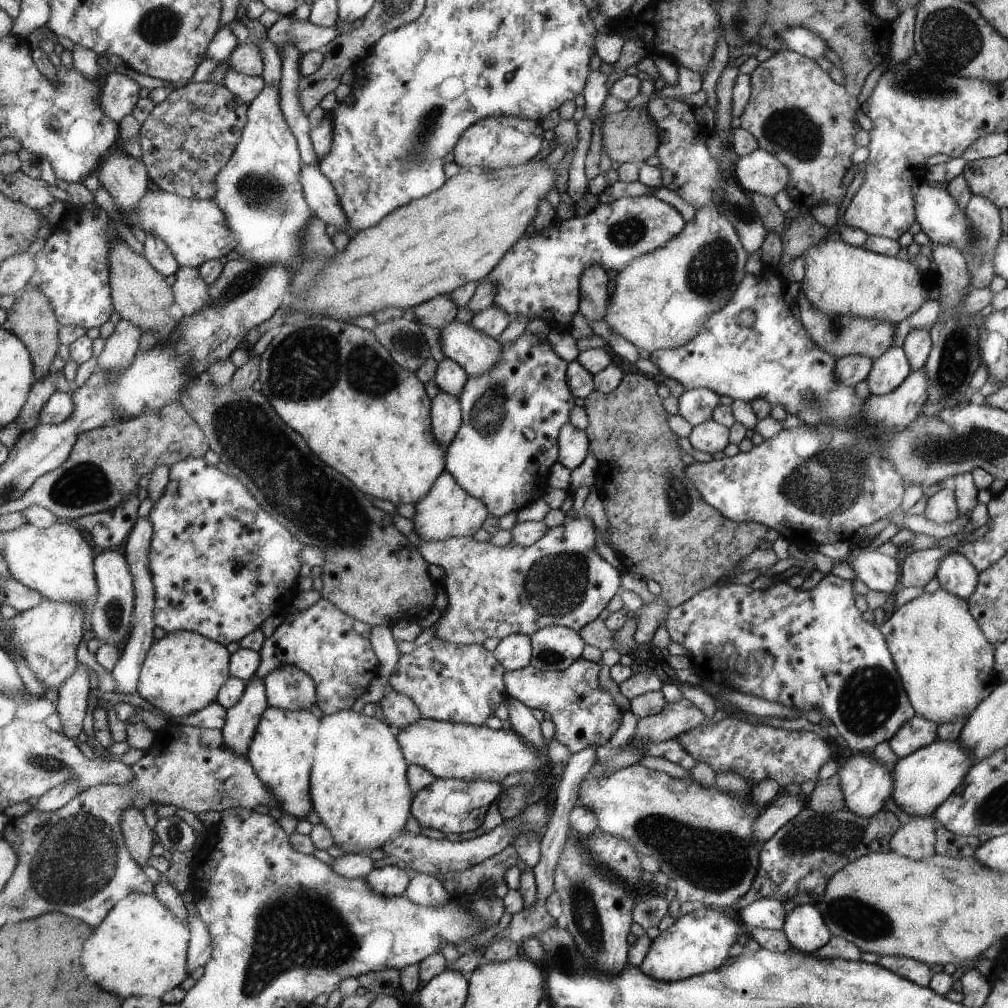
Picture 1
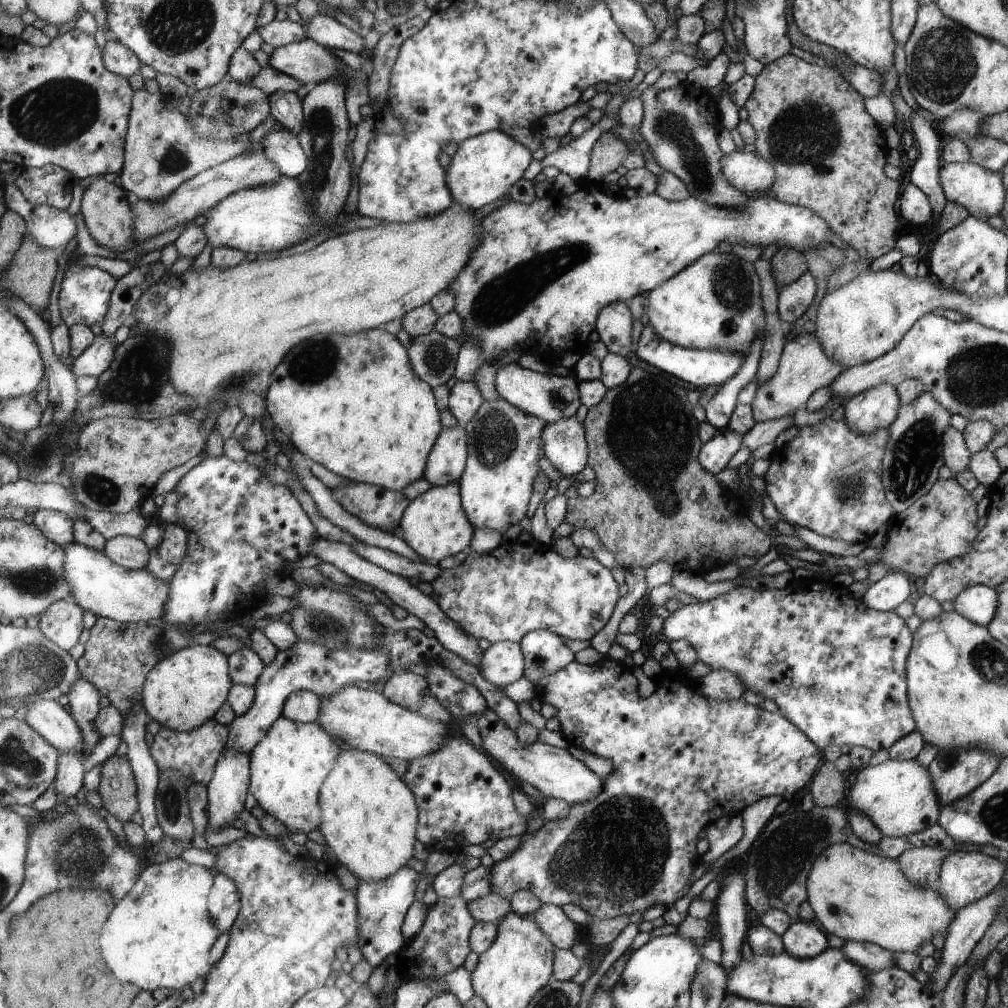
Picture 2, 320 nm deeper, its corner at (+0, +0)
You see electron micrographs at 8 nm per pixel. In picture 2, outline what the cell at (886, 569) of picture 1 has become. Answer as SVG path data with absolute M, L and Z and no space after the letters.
M888 570L886 574L866 589L860 598L869 608L876 611L892 611L909 596L911 586L906 574Z

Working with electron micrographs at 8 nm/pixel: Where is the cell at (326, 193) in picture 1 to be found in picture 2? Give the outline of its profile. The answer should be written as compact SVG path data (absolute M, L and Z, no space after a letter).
M289 129L268 132L262 138L262 144L263 153L281 169L282 174L299 177L308 167L308 154L297 134Z

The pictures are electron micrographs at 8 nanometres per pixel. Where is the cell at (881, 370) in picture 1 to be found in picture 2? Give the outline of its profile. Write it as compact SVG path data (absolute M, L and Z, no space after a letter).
M887 382L852 396L842 405L845 424L858 435L889 428L900 406L896 387Z

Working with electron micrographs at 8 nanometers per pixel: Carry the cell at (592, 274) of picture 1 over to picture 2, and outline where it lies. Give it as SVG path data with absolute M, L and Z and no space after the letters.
M613 301L598 313L596 332L609 353L624 357L629 352L631 314L623 301Z

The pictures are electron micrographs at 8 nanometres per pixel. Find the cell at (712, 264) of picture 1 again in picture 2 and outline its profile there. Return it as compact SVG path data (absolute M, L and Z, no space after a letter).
M723 247L715 249L700 256L695 263L691 263L688 267L685 267L683 270L673 275L671 279L667 279L664 283L661 283L659 287L655 287L652 291L649 291L649 294L647 294L647 325L649 325L662 339L678 347L721 351L722 353L741 355L743 360L745 360L749 353L749 346L751 346L755 336L757 336L757 332L763 330L763 326L765 326L763 309L761 309L761 298L759 298L759 279L760 278L757 278L757 274L753 272L752 262L738 258L736 255L729 252L728 248Z

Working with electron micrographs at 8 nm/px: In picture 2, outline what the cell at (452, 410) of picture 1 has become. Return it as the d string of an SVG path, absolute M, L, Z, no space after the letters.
M460 424L445 429L429 457L424 478L438 487L459 483L468 463L468 432Z

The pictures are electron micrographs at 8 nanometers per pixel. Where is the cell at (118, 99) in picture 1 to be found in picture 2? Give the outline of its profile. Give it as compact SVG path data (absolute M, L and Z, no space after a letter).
M111 39L103 51L105 64L111 72L125 78L131 78L133 74L139 73L142 62L140 56L122 40Z

